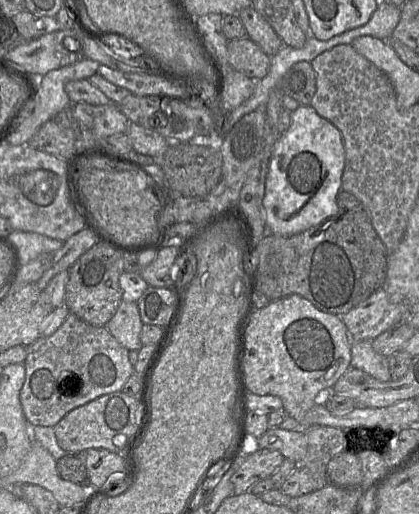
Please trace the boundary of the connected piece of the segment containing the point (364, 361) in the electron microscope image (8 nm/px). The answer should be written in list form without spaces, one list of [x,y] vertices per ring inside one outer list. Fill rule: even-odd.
[[[352,341],[350,367],[360,369],[382,382],[392,380],[388,357],[376,353],[371,341]]]

